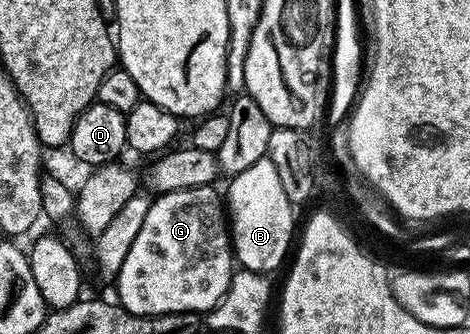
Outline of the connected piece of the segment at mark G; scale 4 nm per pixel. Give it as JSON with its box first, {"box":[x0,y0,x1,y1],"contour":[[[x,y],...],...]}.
{"box":[115,185,235,315],"contour":[[[204,185],[162,193],[150,204],[127,260],[115,279],[116,300],[135,315],[208,314],[223,299],[235,272],[227,209],[216,188]]]}

